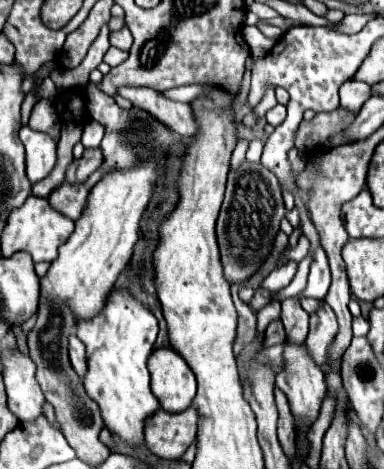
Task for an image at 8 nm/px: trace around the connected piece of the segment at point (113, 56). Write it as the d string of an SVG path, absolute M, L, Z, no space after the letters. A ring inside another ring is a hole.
M110 47L110 49L106 51L106 55L104 55L104 61L106 61L110 67L116 67L116 65L120 65L122 61L126 61L126 57L128 57L126 51L120 51L120 49L116 49L116 47Z

